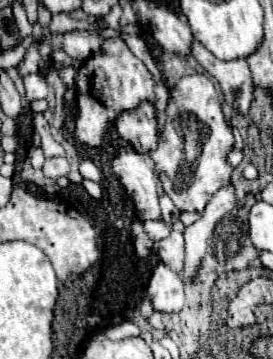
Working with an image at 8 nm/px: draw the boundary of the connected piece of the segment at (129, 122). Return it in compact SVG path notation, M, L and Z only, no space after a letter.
M141 102L133 110L121 112L115 118L115 128L125 142L147 154L157 146L157 114L153 102Z

